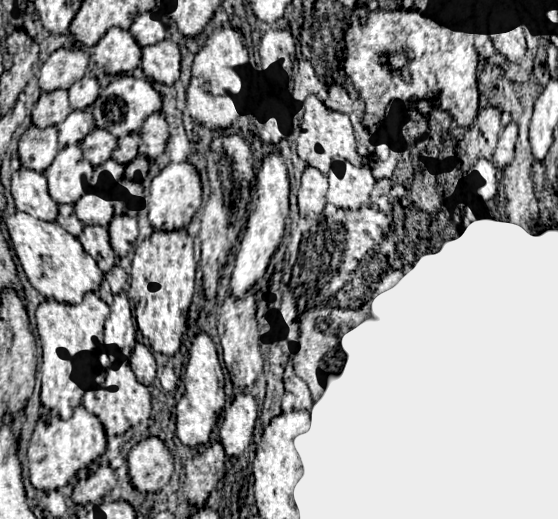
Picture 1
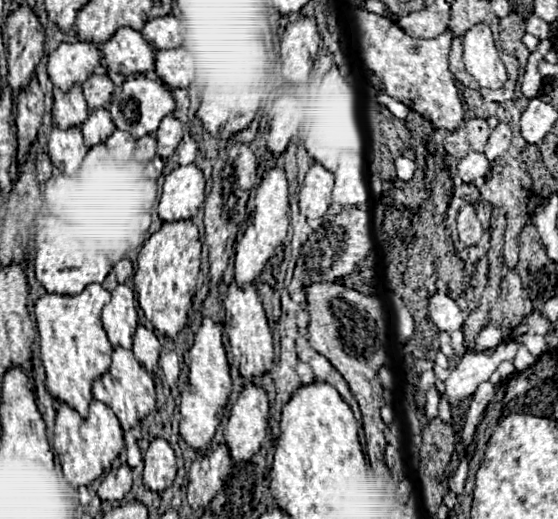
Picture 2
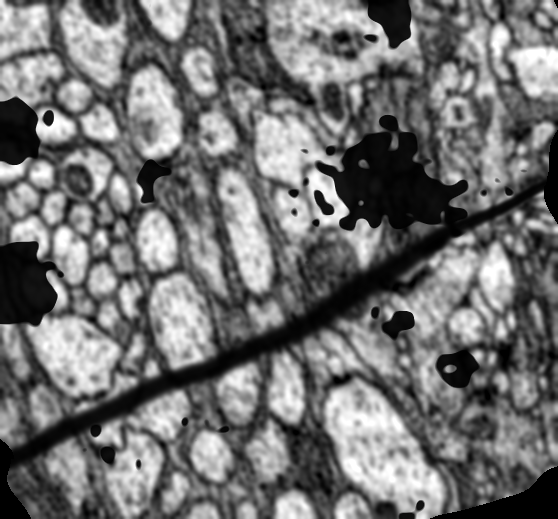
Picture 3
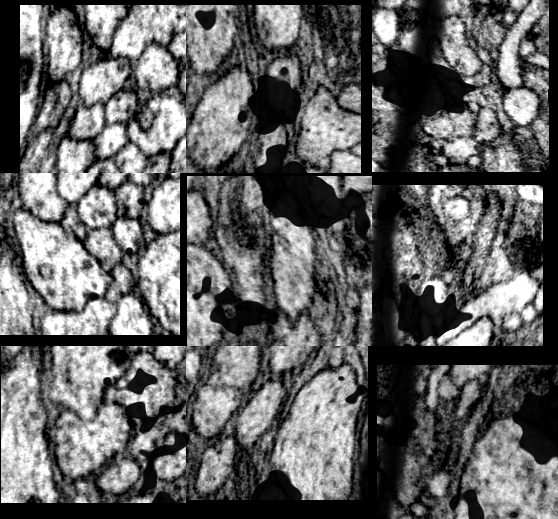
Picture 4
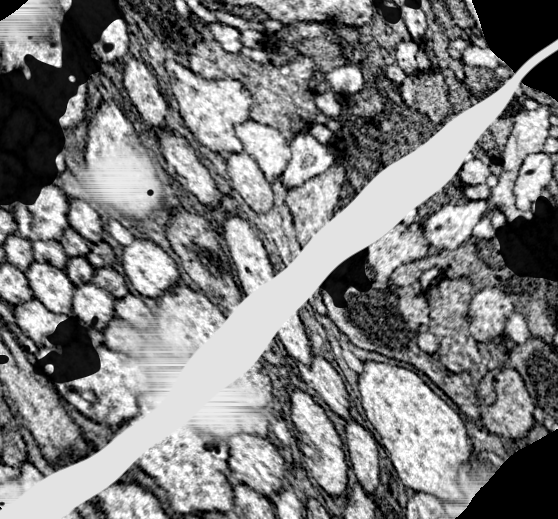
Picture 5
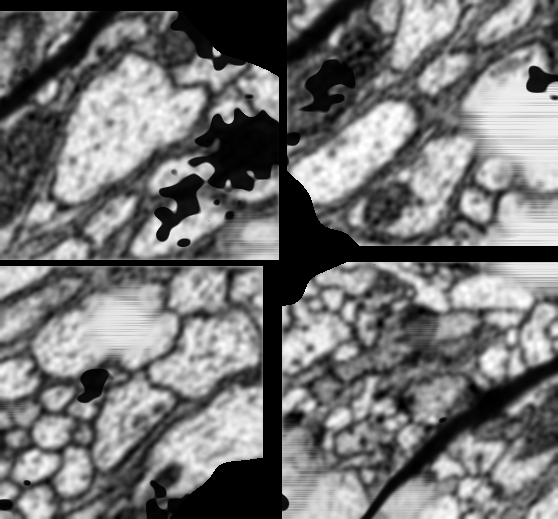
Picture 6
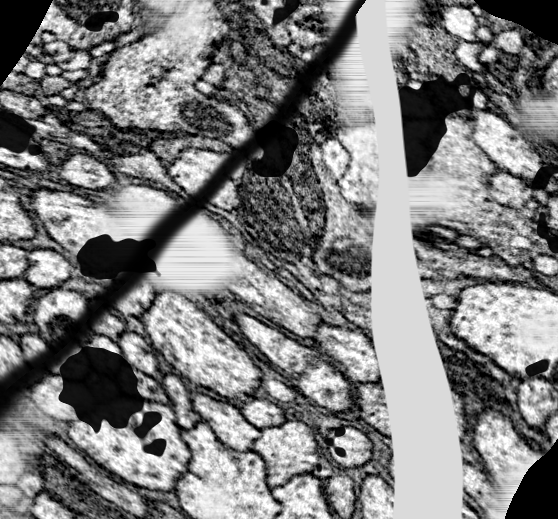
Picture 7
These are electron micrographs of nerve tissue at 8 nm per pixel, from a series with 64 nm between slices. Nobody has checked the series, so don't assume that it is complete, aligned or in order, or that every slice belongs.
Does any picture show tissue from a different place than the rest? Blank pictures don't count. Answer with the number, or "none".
none

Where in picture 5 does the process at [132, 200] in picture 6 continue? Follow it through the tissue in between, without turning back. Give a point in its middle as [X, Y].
[321, 376]

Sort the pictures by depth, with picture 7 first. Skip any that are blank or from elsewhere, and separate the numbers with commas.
7, 3, 1, 2, 4, 5, 6

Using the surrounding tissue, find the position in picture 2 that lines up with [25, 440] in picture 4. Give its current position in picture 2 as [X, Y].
[30, 448]

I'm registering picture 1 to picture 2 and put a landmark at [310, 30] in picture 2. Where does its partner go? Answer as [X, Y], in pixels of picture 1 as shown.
[285, 52]

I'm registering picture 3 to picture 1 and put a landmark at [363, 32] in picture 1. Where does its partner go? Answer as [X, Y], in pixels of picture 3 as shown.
[286, 22]

